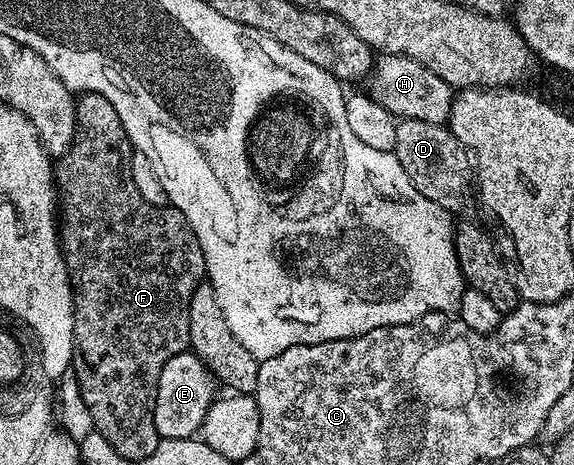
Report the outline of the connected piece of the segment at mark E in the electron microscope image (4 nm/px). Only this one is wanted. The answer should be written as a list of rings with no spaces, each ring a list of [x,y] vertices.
[[[188,349],[169,357],[161,369],[155,390],[155,424],[160,439],[190,439],[200,434],[200,427],[211,404],[217,398],[217,380],[211,370]]]

